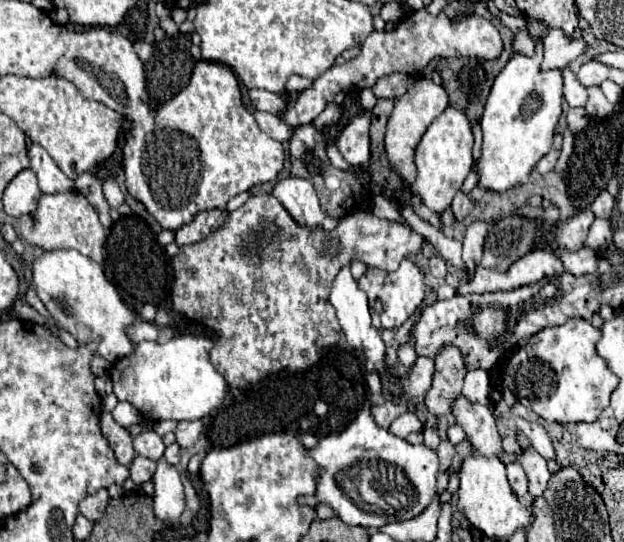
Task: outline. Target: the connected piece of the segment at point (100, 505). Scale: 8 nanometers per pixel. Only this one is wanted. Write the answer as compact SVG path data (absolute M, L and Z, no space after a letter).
M100 489L94 495L88 495L86 499L80 501L80 513L94 523L94 521L98 521L104 515L108 501L110 501L108 491L106 489Z

